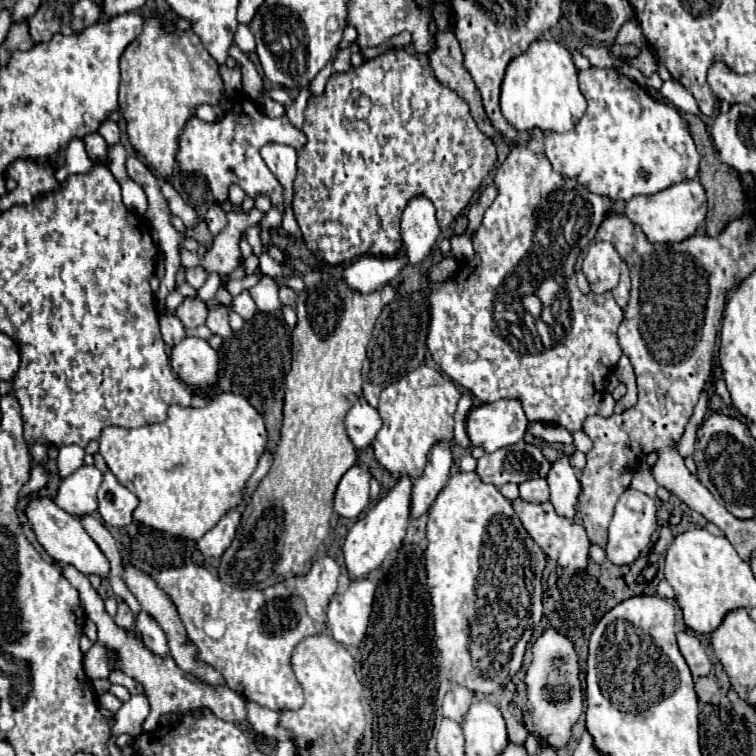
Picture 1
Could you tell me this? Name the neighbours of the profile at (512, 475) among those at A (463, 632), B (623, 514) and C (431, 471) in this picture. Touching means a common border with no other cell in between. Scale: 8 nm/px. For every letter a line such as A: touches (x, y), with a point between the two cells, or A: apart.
A: touches (485, 482)
B: apart
C: apart

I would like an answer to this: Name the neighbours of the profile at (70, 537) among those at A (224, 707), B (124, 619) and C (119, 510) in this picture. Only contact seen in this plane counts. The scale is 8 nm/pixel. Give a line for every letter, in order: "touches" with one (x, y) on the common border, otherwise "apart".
A: touches (75, 568)
B: apart
C: apart

